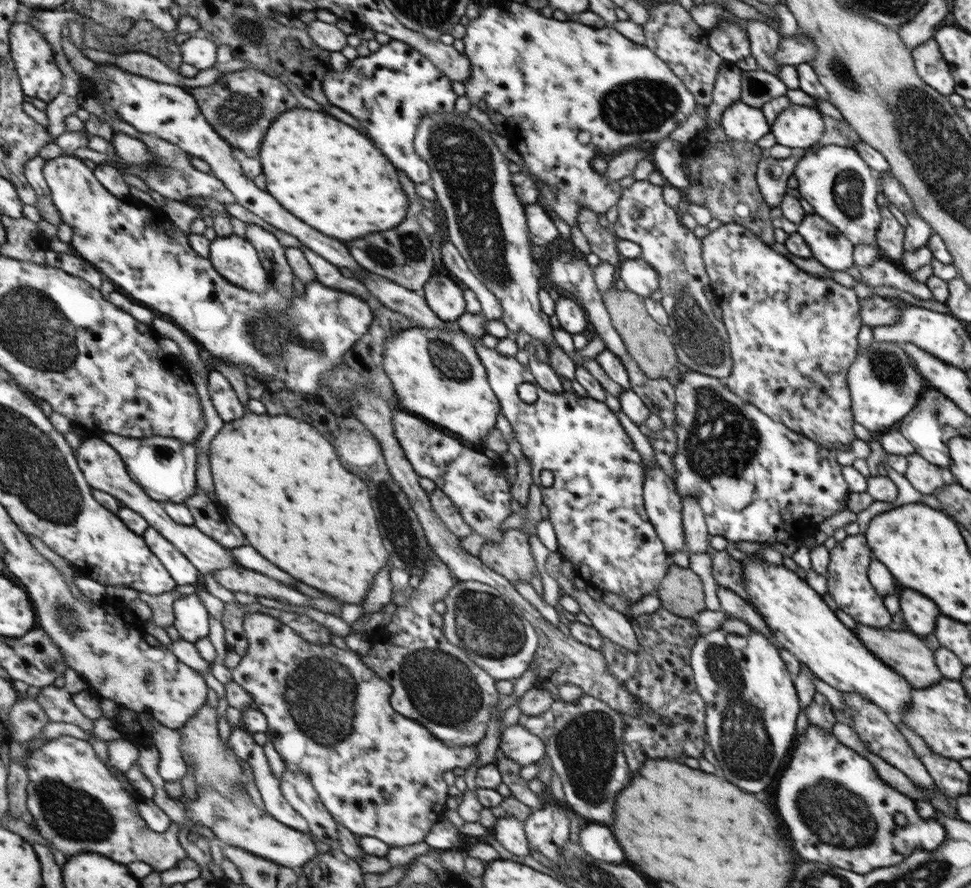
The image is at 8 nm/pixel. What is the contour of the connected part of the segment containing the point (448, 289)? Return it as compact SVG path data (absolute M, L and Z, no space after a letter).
M437 274L424 287L426 302L443 321L456 322L466 310L463 290L448 276Z

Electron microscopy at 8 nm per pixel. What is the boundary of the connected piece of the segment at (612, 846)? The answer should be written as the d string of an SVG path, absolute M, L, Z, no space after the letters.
M600 823L586 824L580 830L579 842L582 844L582 848L596 860L614 864L620 864L624 860L624 852L618 846L618 842L614 840L610 828L600 826Z

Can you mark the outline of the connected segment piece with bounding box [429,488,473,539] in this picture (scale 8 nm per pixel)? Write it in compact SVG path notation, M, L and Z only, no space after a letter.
M436 488L429 493L429 500L434 512L442 519L442 522L459 539L473 533L471 525L464 520L455 502L442 490Z

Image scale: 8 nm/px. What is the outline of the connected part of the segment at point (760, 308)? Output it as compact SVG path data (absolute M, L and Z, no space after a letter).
M743 224L721 225L703 238L703 246L706 270L716 302L722 308L731 348L732 368L725 379L727 387L772 420L784 423L824 448L834 450L834 444L850 445L856 436L852 432L854 420L847 376L856 358L862 324L860 298L854 289L803 272Z

